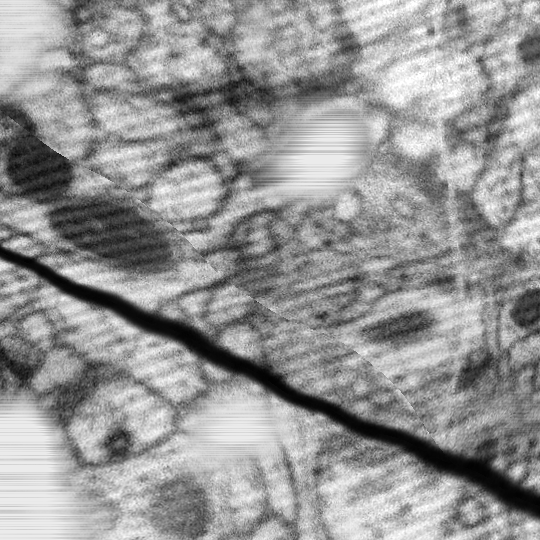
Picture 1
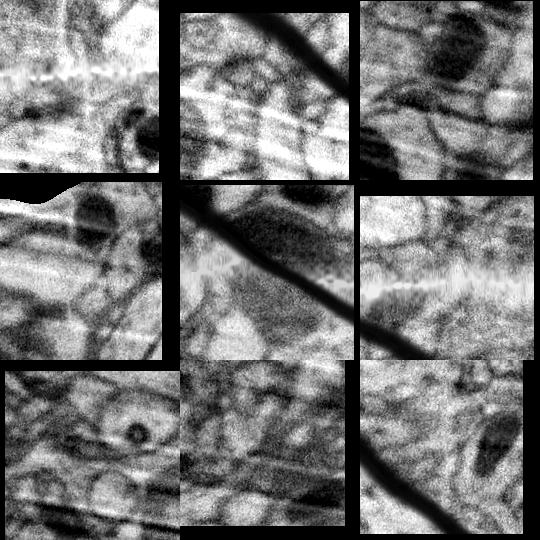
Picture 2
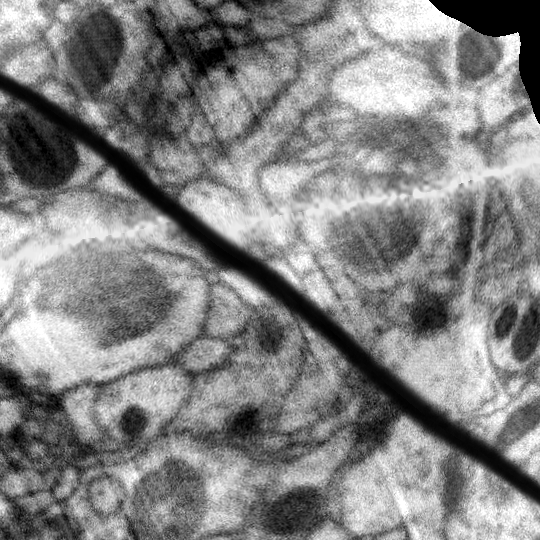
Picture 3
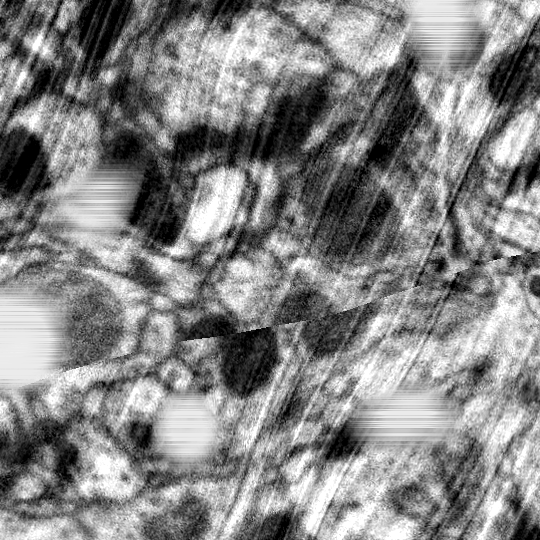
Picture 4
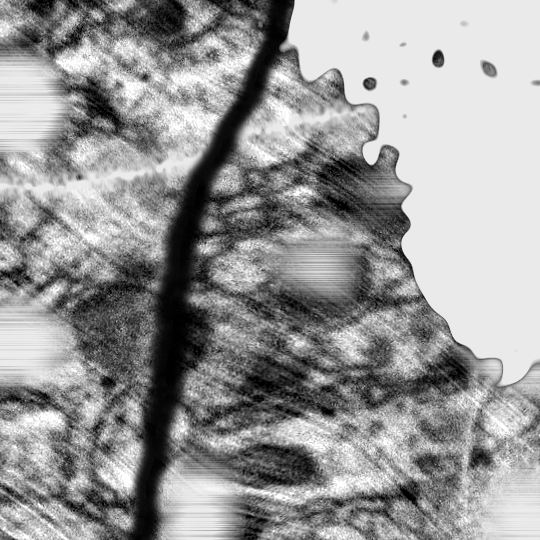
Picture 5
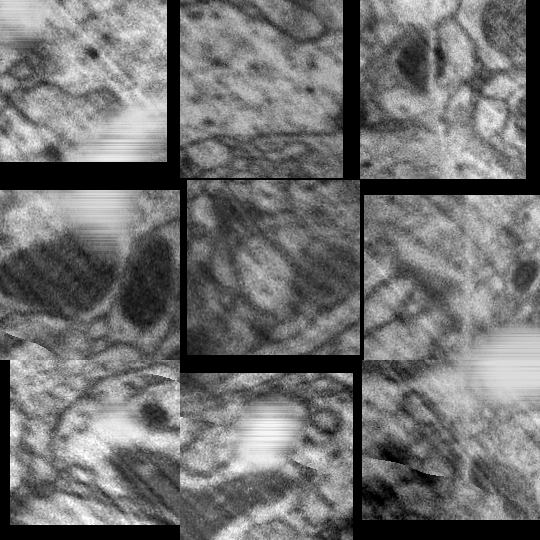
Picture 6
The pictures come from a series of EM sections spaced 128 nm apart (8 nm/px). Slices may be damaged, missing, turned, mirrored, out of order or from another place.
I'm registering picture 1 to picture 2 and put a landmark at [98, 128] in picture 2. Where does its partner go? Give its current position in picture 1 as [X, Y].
[477, 300]

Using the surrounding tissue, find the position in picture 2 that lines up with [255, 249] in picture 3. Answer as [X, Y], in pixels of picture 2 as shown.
[409, 260]

